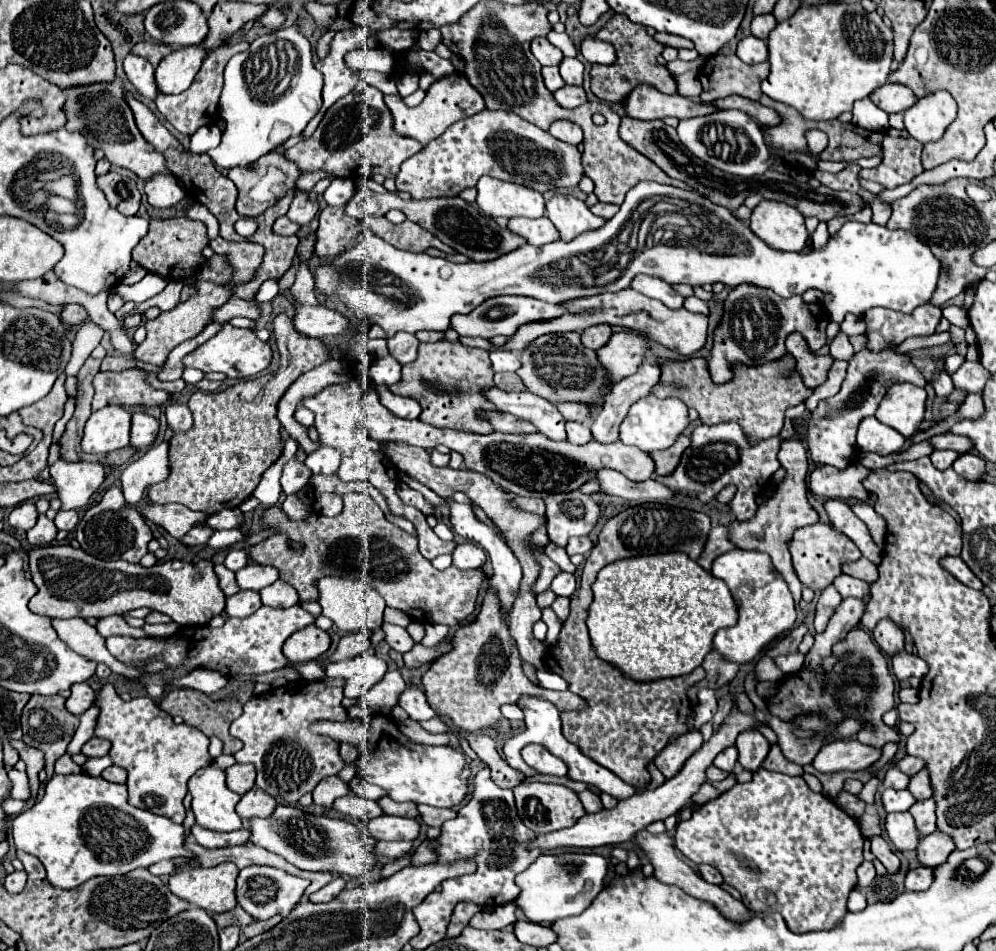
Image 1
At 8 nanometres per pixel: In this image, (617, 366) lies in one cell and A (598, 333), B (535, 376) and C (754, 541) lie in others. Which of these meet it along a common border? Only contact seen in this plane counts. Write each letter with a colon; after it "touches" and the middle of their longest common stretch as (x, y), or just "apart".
A: touches (606, 343)
B: touches (601, 367)
C: apart

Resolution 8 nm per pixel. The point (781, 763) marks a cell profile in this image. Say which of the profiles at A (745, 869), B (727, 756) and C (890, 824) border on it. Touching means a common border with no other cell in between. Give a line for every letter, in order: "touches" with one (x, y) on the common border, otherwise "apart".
A: touches (781, 772)
B: apart
C: apart

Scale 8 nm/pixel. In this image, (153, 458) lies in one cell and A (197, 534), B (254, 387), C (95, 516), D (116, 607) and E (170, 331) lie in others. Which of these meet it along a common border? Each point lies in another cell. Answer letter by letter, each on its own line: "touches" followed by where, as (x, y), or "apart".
A: apart
B: touches (168, 468)
C: touches (124, 499)
D: apart
E: apart

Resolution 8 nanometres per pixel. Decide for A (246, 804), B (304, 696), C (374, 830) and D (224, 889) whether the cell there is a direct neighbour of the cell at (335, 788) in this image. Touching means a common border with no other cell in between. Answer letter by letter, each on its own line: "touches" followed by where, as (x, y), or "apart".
A: apart
B: touches (322, 779)
C: apart
D: apart

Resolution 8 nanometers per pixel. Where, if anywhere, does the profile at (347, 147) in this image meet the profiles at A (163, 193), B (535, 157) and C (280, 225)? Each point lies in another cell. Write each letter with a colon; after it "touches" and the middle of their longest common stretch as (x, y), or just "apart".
A: apart
B: touches (405, 160)
C: apart

